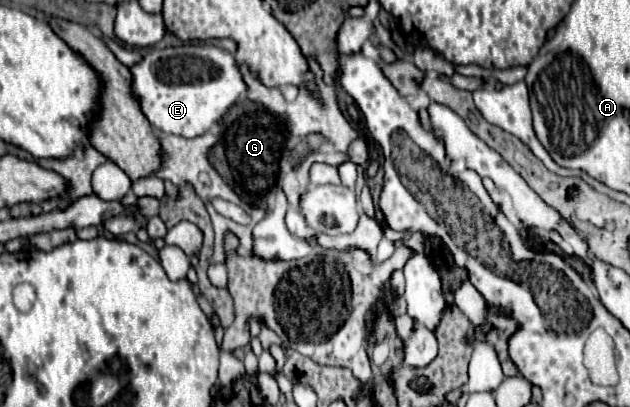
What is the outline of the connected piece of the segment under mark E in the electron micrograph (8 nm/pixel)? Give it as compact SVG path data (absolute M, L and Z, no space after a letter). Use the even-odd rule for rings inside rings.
M181 45L181 47L151 49L151 51L145 51L141 61L129 67L129 71L131 71L131 91L135 99L139 99L139 107L143 115L153 125L153 129L169 135L197 137L207 131L215 131L219 141L221 115L247 91L247 85L239 75L239 67L235 65L233 55L213 45Z

